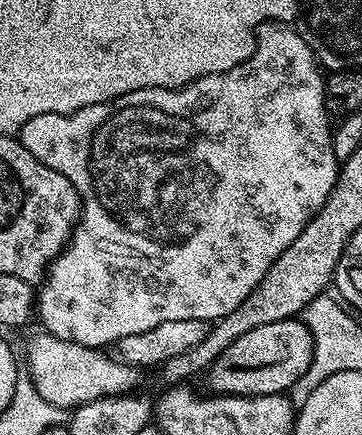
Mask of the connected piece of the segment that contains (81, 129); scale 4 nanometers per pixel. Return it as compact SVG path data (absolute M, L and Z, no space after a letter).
M266 21L260 25L252 55L226 73L200 77L180 89L140 89L114 101L76 109L73 113L48 113L27 119L19 131L23 147L27 147L39 163L67 175L81 196L81 220L73 230L73 239L49 266L35 297L35 313L45 324L44 332L50 337L100 349L112 346L127 335L151 331L151 327L159 327L159 323L171 323L171 319L199 319L212 323L231 315L231 311L259 287L271 263L299 239L303 227L307 227L323 203L327 203L327 195L331 195L339 172L333 130L329 112L325 110L325 77L317 56L292 24L279 21Z

